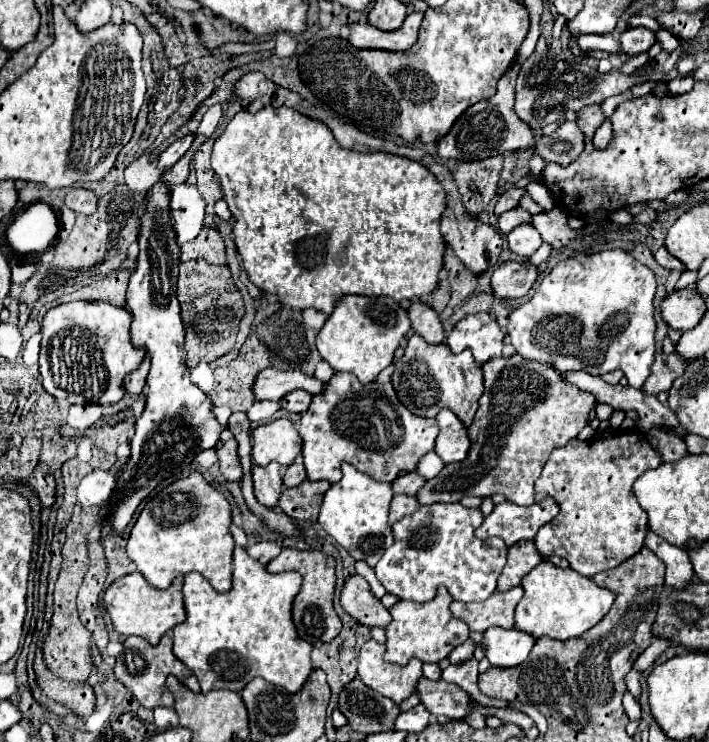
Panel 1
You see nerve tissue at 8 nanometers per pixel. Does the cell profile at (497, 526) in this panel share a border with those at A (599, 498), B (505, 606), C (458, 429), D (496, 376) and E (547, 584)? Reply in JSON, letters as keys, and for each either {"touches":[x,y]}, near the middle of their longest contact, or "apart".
{"A":{"touches":[553,517]},"B":"apart","C":"apart","D":{"touches":[518,504]},"E":"apart"}

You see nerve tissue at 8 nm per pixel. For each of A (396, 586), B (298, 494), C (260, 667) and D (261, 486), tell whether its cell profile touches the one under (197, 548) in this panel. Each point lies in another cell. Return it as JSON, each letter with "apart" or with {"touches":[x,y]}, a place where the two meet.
{"A":"apart","B":"apart","C":{"touches":[210,582]},"D":"apart"}

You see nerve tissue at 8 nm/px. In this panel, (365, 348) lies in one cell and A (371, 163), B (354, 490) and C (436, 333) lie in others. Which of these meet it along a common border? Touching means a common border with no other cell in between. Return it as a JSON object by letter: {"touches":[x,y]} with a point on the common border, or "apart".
{"A":{"touches":[365,296]},"B":"apart","C":{"touches":[409,320]}}

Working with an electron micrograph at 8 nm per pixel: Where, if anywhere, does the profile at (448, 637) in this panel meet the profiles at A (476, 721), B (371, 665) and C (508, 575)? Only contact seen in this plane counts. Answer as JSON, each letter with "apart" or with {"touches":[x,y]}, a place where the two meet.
{"A":"apart","B":{"touches":[399,663]},"C":"apart"}

